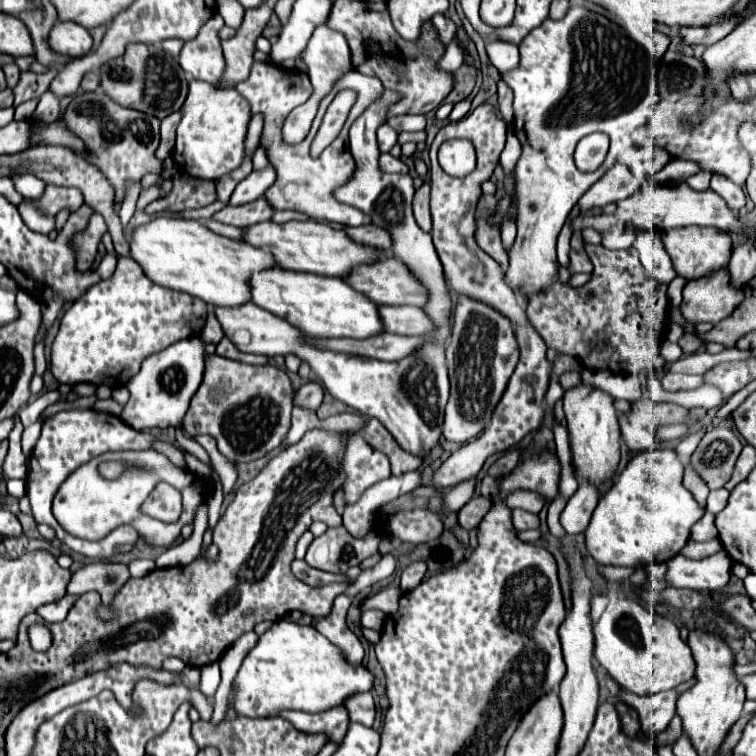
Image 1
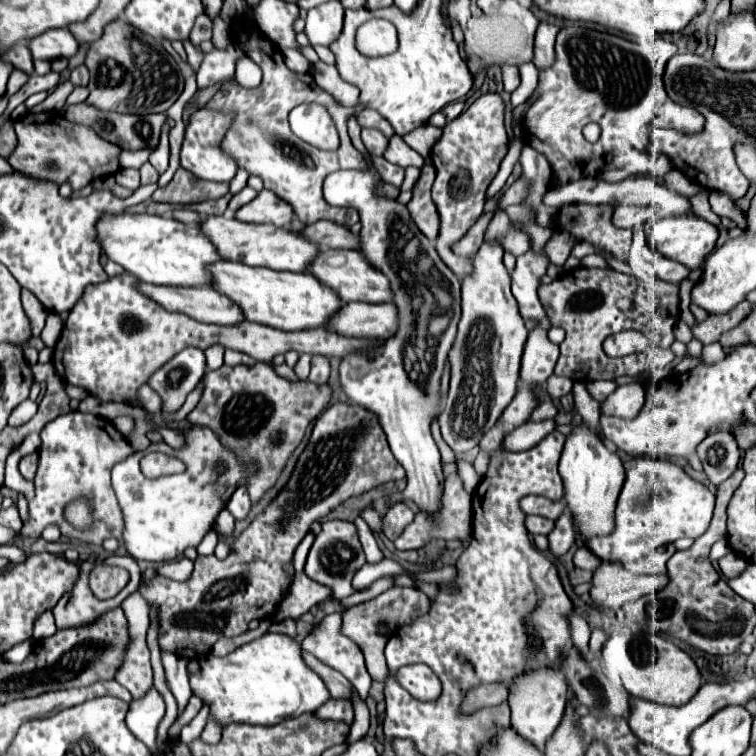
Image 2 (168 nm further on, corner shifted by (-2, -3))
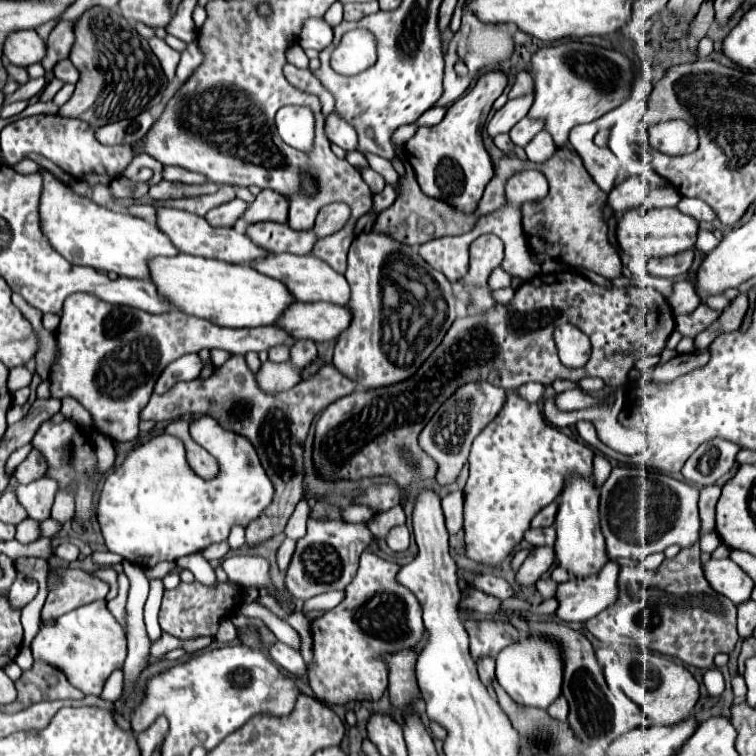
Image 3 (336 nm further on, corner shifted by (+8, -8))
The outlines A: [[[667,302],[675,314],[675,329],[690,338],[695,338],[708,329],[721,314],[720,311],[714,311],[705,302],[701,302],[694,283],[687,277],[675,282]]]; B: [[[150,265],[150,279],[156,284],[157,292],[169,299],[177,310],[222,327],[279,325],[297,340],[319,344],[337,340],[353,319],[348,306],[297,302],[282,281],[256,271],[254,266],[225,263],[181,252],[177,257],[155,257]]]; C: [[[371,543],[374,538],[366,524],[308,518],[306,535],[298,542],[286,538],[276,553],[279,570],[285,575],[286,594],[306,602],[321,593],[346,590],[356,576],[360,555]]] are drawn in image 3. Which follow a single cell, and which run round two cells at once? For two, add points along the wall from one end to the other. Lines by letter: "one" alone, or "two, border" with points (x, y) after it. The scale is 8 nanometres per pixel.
A: two, border (700, 301), (689, 312), (675, 315)
B: two, border (296, 302), (281, 315), (277, 321), (278, 324)
C: two, border (297, 542), (291, 558), (284, 574)

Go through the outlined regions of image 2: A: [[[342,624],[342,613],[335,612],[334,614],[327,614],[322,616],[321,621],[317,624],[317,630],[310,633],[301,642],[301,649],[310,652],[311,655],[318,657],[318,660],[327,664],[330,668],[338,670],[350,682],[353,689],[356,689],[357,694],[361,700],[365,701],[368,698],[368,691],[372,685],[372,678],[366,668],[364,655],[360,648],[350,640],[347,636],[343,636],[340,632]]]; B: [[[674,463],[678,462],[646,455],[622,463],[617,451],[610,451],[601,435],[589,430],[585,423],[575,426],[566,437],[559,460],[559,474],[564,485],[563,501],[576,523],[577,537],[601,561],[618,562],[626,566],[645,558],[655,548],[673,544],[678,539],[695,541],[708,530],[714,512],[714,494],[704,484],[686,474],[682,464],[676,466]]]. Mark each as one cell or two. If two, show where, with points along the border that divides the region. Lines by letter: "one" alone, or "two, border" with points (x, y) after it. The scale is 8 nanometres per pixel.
A: one
B: two, border (623, 463), (624, 481), (614, 508), (613, 529), (605, 535), (592, 537), (587, 544)

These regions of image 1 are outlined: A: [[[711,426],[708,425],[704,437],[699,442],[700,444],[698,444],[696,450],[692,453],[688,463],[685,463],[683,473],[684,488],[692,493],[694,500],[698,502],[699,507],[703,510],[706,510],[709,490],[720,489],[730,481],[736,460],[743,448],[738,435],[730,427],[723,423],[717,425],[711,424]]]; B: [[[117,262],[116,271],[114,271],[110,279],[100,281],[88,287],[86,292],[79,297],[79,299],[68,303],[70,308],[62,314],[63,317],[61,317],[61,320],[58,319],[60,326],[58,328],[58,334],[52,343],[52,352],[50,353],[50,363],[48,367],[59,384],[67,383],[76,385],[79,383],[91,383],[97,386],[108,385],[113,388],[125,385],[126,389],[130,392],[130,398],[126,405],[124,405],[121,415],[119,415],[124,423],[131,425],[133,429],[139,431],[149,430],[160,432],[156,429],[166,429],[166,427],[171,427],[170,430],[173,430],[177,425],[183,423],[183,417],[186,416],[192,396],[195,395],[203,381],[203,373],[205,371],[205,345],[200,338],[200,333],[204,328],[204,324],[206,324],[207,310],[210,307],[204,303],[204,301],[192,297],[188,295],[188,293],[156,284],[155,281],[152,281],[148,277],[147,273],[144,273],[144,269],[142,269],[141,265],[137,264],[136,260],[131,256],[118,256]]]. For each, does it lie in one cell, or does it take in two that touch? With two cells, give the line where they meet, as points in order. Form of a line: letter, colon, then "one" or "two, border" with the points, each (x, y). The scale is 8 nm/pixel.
A: two, border (688, 463), (699, 477), (708, 490)
B: two, border (199, 337), (188, 336), (153, 352), (140, 364), (139, 369), (125, 385)

